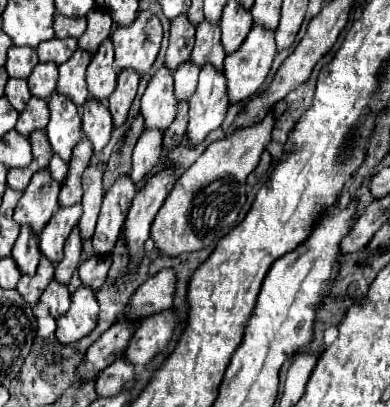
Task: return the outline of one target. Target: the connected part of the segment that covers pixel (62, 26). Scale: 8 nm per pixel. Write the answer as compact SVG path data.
M54 16L54 32L58 38L80 38L86 30L86 18L68 18L68 16Z

